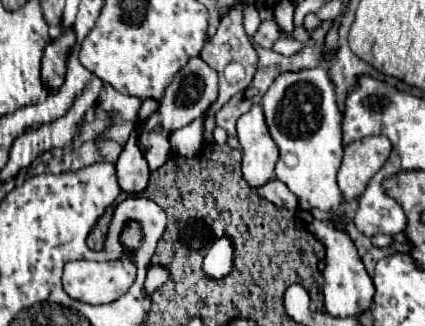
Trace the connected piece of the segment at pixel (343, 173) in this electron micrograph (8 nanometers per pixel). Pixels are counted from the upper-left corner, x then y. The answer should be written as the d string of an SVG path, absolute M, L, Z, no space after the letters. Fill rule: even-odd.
M384 135L364 137L344 147L344 161L338 171L338 187L344 201L352 201L366 189L374 173L390 155L390 141Z

